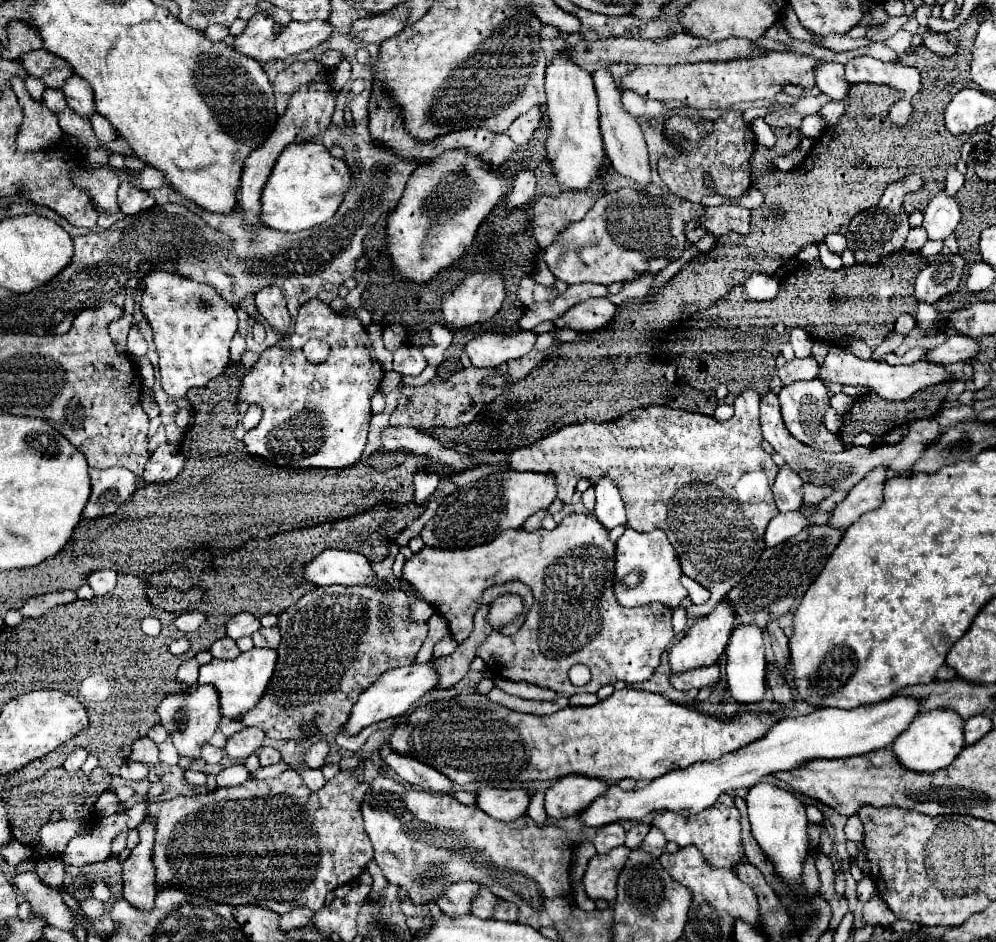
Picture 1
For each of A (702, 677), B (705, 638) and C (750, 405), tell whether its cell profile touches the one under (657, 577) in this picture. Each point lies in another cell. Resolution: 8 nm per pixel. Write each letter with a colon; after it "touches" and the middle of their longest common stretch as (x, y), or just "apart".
A: apart
B: apart
C: touches (667, 538)

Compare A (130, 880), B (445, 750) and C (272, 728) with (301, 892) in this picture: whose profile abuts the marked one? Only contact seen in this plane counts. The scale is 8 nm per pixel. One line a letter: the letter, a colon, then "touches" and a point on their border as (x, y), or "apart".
A: touches (153, 849)
B: apart
C: apart

